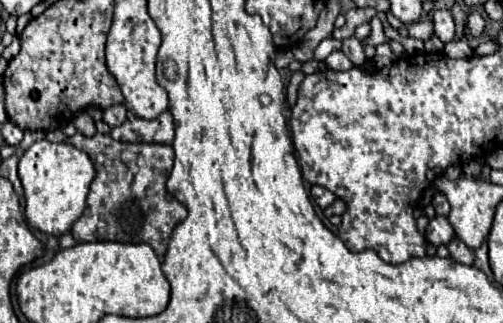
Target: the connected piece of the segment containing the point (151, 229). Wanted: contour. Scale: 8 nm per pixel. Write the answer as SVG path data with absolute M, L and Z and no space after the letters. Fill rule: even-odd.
M59 129L47 131L47 139L73 143L77 149L83 149L97 167L97 177L93 179L91 191L87 195L87 207L71 227L71 235L75 237L75 241L147 243L163 261L169 237L187 213L187 209L165 189L175 159L171 145L119 143L103 133L95 133L93 137L85 137L81 133L65 137ZM123 155L129 155L133 163L131 159L123 159ZM149 203L155 207L153 213L149 213Z

